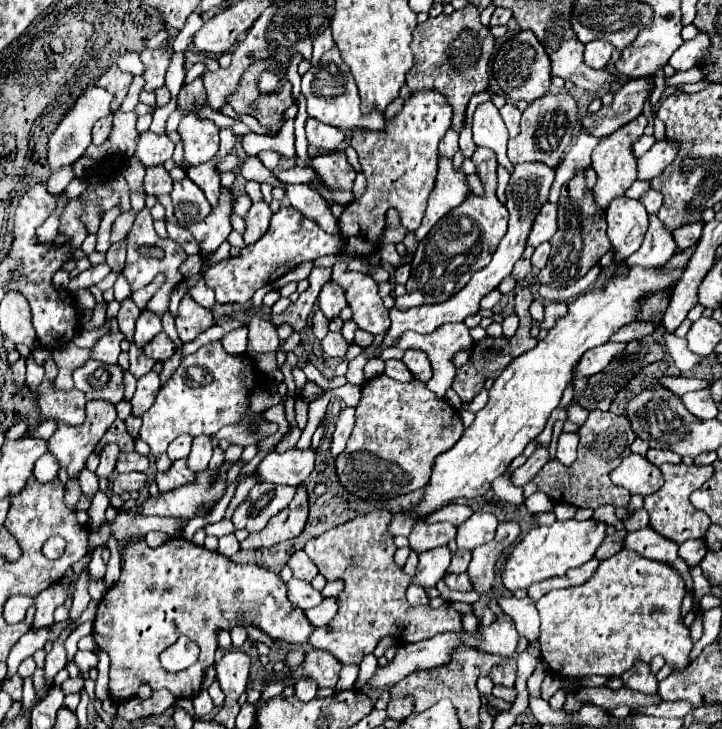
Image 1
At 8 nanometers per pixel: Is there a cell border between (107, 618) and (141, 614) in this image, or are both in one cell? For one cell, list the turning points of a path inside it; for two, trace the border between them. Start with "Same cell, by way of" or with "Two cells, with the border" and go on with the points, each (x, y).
Same cell, by way of (121, 611)

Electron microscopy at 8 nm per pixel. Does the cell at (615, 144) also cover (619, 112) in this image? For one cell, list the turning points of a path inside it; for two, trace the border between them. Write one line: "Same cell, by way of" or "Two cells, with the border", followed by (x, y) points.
Two cells, with the border (603, 138), (610, 136), (614, 131), (620, 129), (620, 127), (626, 126), (626, 123), (633, 122), (634, 119), (638, 118), (638, 115), (643, 115)

